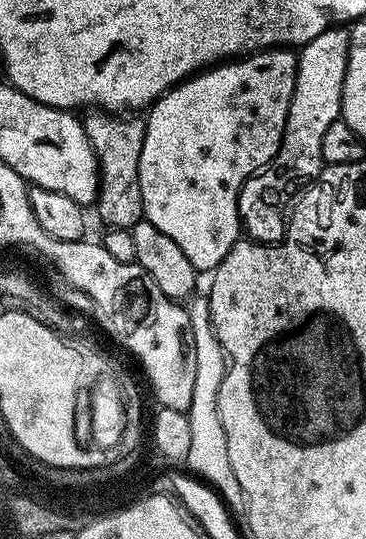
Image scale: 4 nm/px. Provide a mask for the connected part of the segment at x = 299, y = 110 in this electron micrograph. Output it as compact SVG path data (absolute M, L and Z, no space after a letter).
M335 27L320 31L316 39L297 50L298 66L292 91L292 103L288 107L284 135L277 155L263 170L268 177L282 177L286 191L295 192L295 185L304 187L319 176L324 168L321 140L333 121L342 115L342 88L344 71L348 69L348 47L350 31L346 27Z

